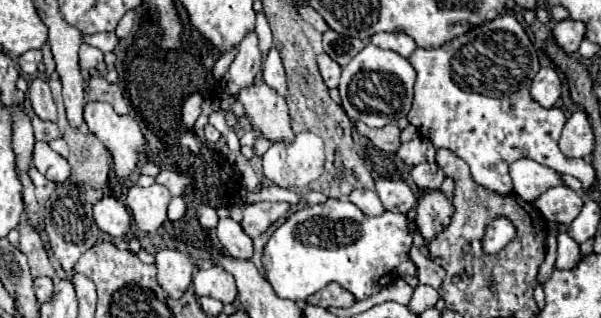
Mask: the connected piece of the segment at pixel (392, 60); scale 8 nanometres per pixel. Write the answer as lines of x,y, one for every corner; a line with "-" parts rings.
370,43
342,69
338,85
342,109
350,119
364,121
368,127
384,127
396,123
410,111
414,81
416,81
416,71
408,59

